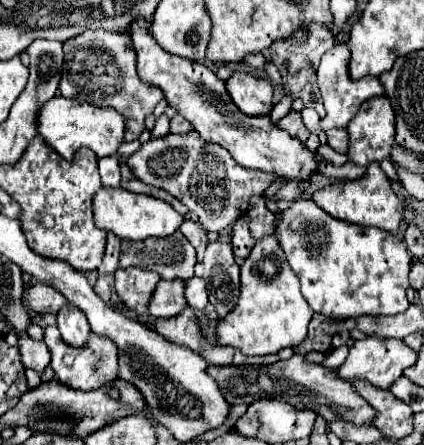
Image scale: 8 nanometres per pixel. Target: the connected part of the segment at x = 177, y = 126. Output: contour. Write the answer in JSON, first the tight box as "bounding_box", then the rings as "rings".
{"bounding_box":[170,114,192,134],"rings":[[[176,114],[176,116],[170,120],[170,132],[172,132],[172,134],[186,134],[186,132],[190,132],[190,128],[192,128],[192,126],[188,126],[188,120],[182,118],[180,114]]]}

